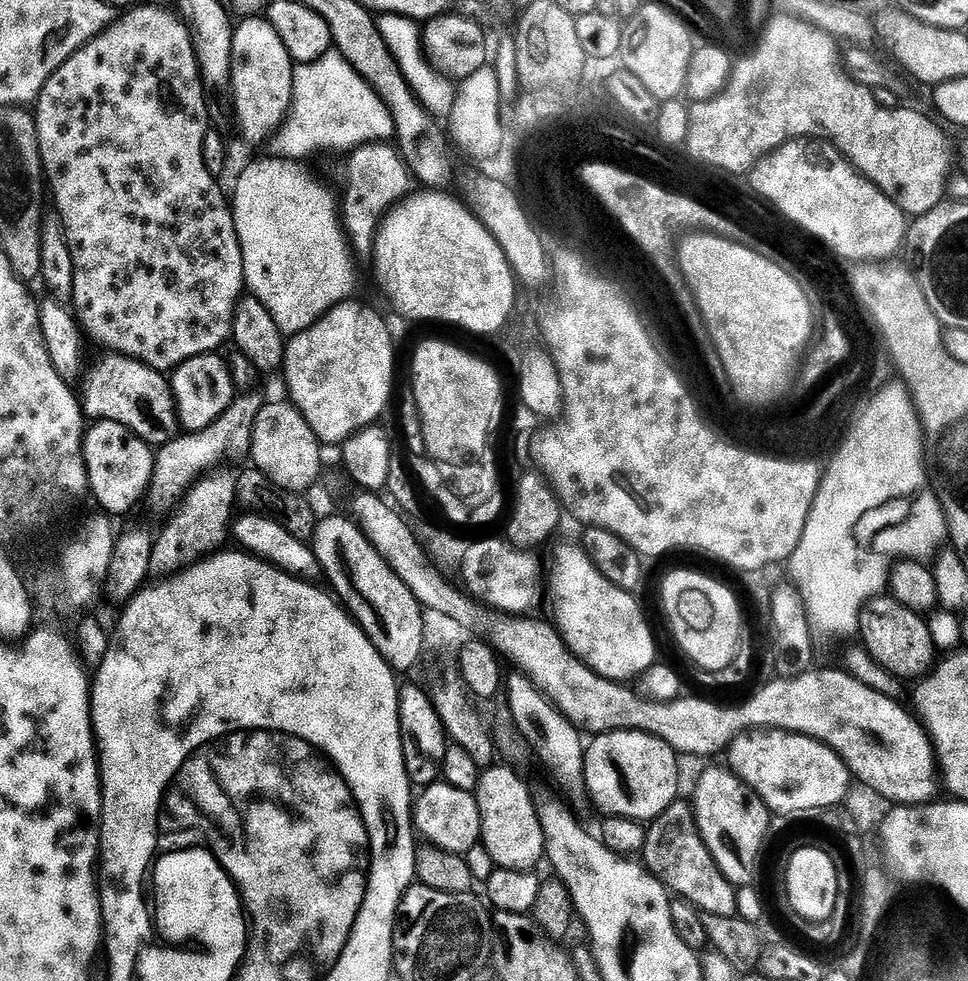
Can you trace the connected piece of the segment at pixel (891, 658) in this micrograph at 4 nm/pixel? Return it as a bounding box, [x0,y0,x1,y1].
[860,594,938,680]

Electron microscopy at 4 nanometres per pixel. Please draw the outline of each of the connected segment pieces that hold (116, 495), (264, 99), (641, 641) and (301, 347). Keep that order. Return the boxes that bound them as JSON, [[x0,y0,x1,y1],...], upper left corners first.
[[84,420,156,517],[232,18,294,144],[546,543,657,682],[282,302,396,445]]

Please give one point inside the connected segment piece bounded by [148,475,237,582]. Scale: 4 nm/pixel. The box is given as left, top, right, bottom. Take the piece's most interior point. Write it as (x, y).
(200, 527)

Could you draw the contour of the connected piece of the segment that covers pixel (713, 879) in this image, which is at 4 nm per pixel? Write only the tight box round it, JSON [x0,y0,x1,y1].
[642,798,737,917]

